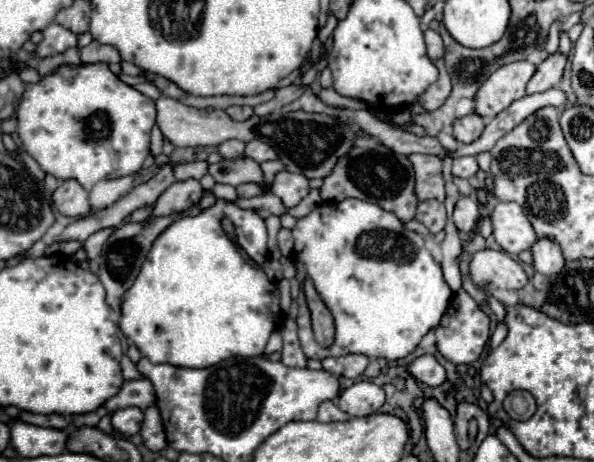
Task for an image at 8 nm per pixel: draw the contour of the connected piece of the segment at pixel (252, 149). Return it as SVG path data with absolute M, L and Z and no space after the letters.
M248 141L246 143L246 157L258 161L258 163L264 163L264 161L272 161L276 159L276 151L272 147L268 147L266 143L260 143L260 141Z

